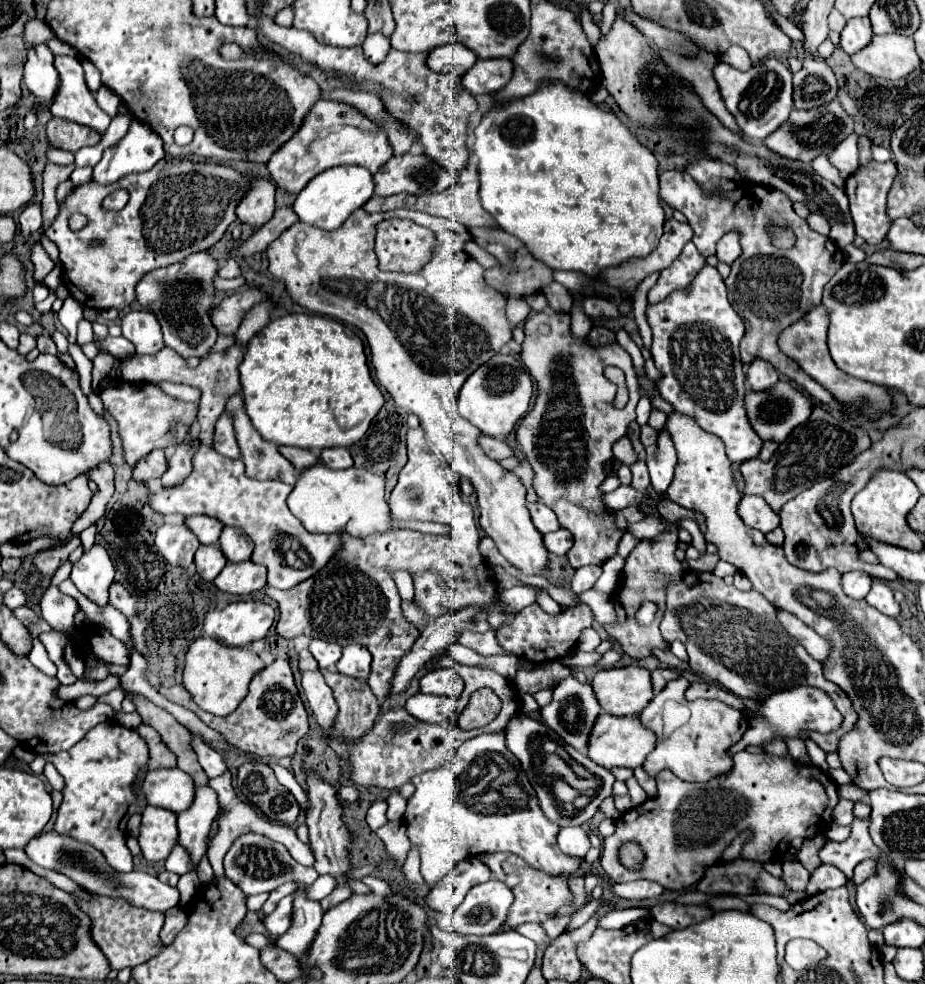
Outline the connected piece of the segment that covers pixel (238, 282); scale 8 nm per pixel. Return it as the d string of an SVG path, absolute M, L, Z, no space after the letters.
M239 276L239 278L233 278L233 280L223 280L223 278L215 278L215 290L217 292L235 292L235 290L239 290L243 284L245 284L245 280L243 280L243 276Z

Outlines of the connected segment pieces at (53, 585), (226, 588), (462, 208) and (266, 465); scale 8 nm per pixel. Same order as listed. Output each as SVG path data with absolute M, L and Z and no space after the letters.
M66 560L55 572L49 587L45 590L40 608L42 618L55 631L68 633L74 627L74 616L79 608L76 600L60 592L59 584L70 577L72 564Z
M245 560L245 562L229 562L221 574L215 578L215 584L223 592L231 594L251 594L267 586L267 568Z
M467 182L467 184L455 184L451 186L447 192L439 192L439 194L431 194L431 196L413 196L413 194L395 194L395 196L373 196L363 210L365 212L387 212L387 210L395 210L395 208L407 208L407 210L421 210L427 212L431 216L441 216L441 218L449 218L455 220L459 224L463 224L465 228L497 228L495 220L489 216L489 212L481 206L479 200L479 182Z
M239 394L229 398L227 412L235 416L235 432L247 476L257 480L281 480L293 486L297 480L295 468L279 454L275 444L263 440L259 432L255 432L249 416L243 410L243 400Z

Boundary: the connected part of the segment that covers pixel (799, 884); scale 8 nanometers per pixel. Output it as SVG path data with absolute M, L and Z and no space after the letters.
M783 862L783 874L781 874L781 880L785 882L787 888L791 888L793 892L799 892L799 890L805 890L807 882L809 882L809 872L797 862Z

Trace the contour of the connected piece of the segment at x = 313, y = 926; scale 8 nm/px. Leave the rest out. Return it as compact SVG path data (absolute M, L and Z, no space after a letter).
M299 884L299 890L295 892L291 928L281 938L277 938L277 946L293 954L299 962L305 960L307 948L311 948L311 940L315 940L315 932L319 930L323 918L323 910L319 902L305 900L303 890L305 886Z

